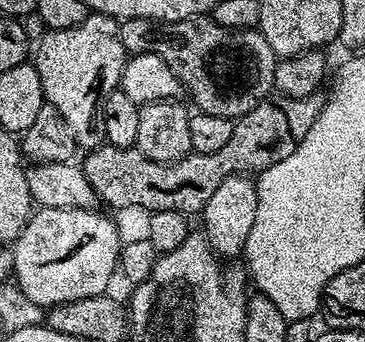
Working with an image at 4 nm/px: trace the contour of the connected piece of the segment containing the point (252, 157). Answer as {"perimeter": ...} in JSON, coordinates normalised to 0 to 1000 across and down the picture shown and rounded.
{"perimeter":[[[745,275],[718,292],[693,322],[652,342],[638,368],[638,404],[584,450],[526,444],[504,468],[471,480],[419,474],[397,462],[381,436],[323,433],[285,418],[236,447],[222,468],[227,515],[255,544],[263,576],[315,608],[395,608],[395,623],[441,614],[485,614],[504,626],[553,623],[562,591],[630,515],[707,509],[737,485],[792,462],[803,439],[847,392],[847,368],[874,342],[890,292],[882,278],[838,287],[792,287]]]}

